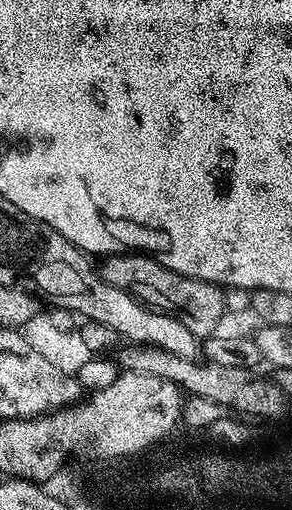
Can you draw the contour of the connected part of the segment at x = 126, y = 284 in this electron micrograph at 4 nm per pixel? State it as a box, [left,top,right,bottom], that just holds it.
[100,253,228,341]

